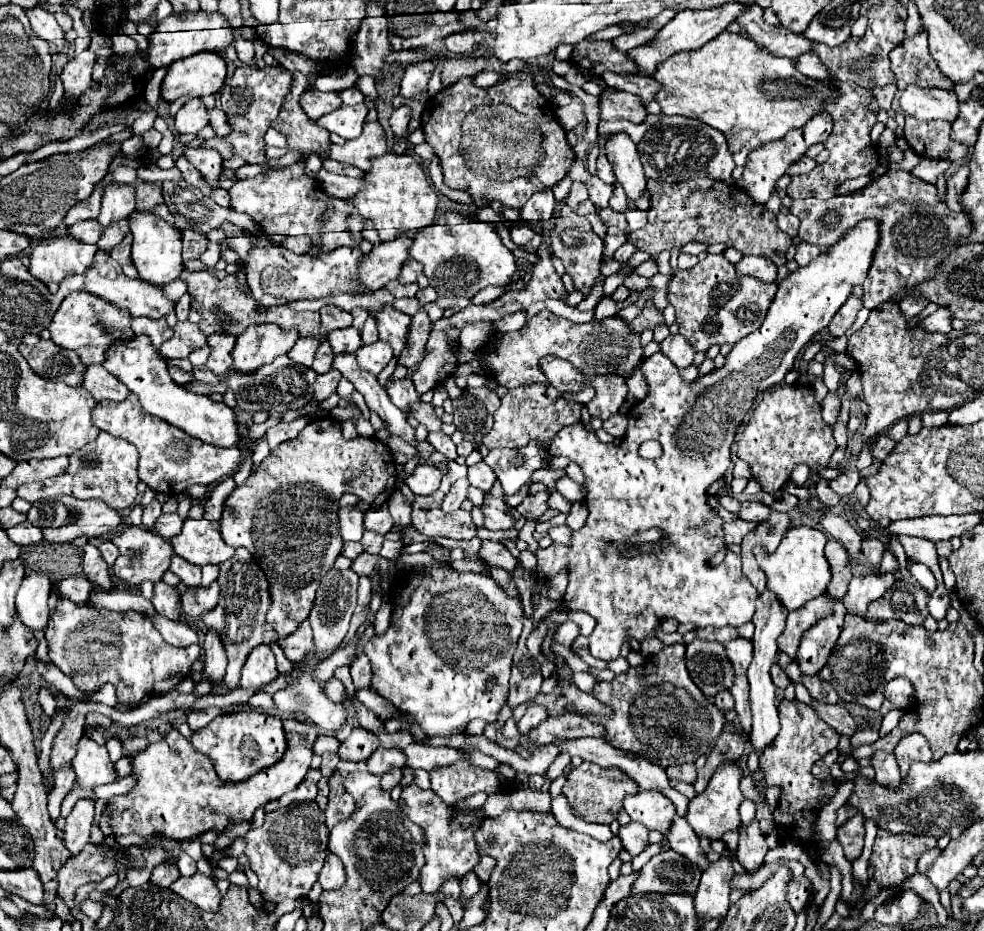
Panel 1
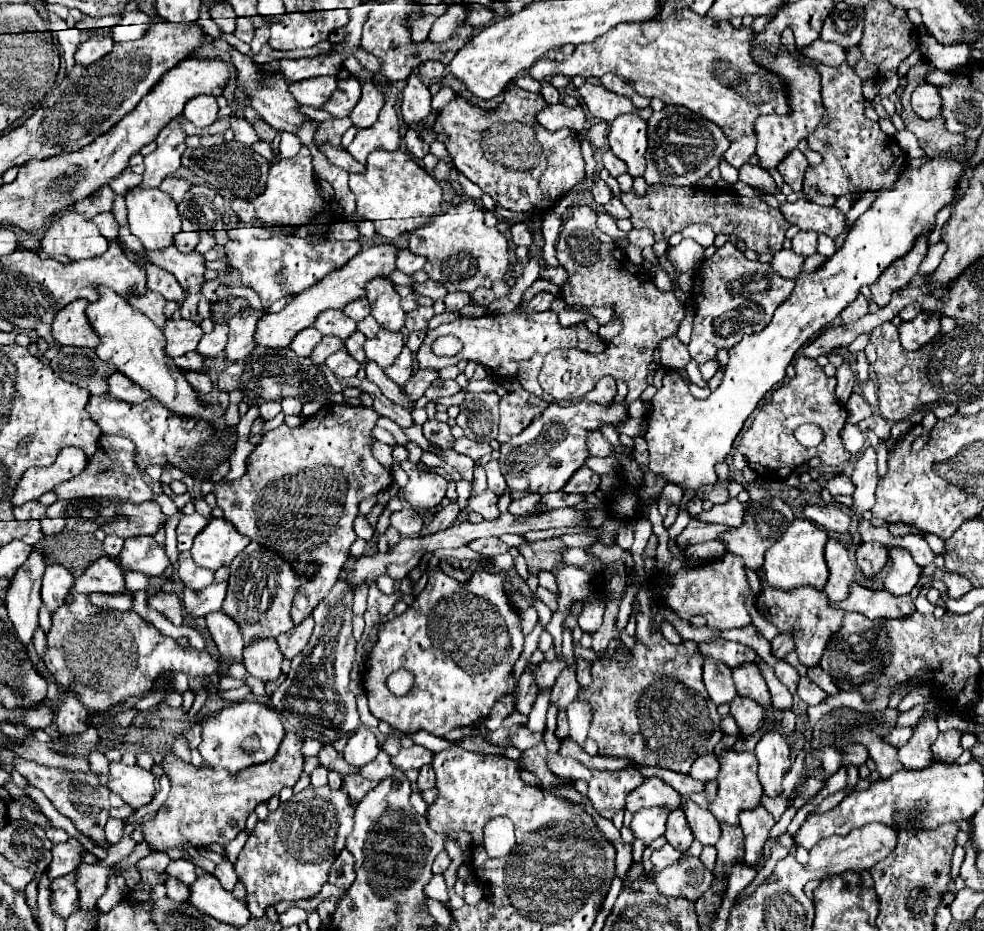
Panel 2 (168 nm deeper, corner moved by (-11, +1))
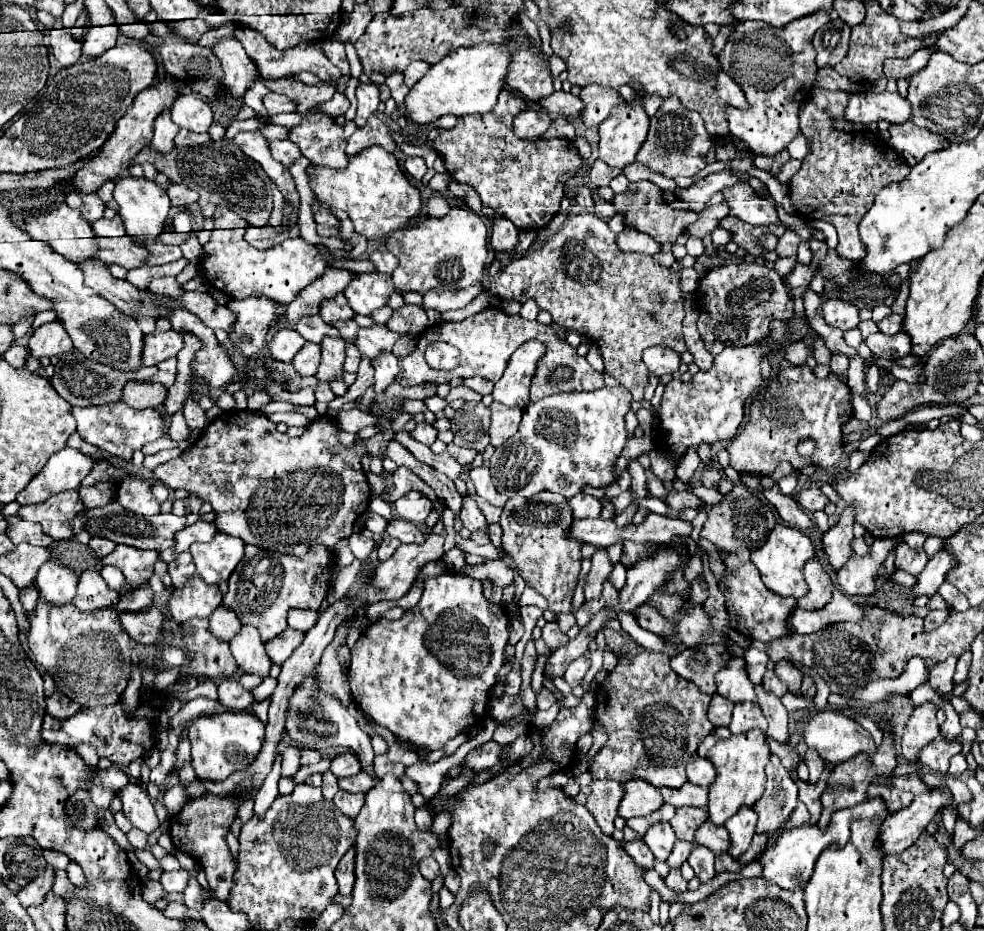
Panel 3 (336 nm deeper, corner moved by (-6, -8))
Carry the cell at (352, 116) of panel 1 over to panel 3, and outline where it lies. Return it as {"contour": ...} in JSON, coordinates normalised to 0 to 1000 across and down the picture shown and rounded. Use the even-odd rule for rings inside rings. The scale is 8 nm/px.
{"contour":[[[381,90],[363,92],[363,135],[367,137],[385,114],[385,95]]]}

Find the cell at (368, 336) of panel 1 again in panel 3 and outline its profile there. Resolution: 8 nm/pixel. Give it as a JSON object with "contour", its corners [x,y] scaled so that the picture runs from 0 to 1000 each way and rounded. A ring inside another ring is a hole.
{"contour":[[[357,344],[357,346],[338,346],[338,350],[347,354],[345,359],[349,359],[349,363],[351,363],[353,367],[359,367],[359,363],[361,363],[361,359],[363,359],[363,354],[365,354],[365,350],[361,348],[361,344]]]}

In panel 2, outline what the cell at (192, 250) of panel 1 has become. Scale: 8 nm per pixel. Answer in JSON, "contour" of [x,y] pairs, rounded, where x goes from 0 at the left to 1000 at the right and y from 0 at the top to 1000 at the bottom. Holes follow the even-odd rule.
{"contour":[[[183,250],[183,252],[179,252],[179,257],[177,257],[177,263],[181,265],[181,270],[185,270],[185,272],[195,272],[197,267],[199,267],[199,263],[201,263],[201,250]]]}

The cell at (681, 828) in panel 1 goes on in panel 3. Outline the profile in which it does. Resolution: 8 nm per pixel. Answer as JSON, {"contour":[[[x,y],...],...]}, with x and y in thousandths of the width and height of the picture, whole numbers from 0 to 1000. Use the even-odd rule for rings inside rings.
{"contour":[[[670,883],[662,887],[662,892],[658,892],[658,898],[653,898],[653,904],[662,911],[668,924],[678,924],[684,913],[686,894],[680,887],[680,883]]]}

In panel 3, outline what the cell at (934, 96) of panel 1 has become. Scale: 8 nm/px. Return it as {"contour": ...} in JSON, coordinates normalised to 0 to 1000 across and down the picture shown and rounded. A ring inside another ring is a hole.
{"contour":[[[912,99],[865,101],[857,127],[869,133],[885,133],[893,129],[916,133],[926,127],[926,112]]]}

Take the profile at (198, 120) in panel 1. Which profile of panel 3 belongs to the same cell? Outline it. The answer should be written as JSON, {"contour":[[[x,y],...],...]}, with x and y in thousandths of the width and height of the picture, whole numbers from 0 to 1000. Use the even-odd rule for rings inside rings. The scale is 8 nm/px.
{"contour":[[[182,101],[174,114],[174,127],[182,137],[194,142],[210,142],[210,137],[216,133],[212,112],[198,101]]]}

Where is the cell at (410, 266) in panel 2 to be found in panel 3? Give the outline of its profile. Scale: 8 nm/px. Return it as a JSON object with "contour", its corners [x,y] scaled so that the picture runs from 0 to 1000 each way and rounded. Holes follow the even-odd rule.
{"contour":[[[381,269],[379,273],[375,273],[373,277],[381,288],[383,292],[387,294],[397,294],[401,288],[403,288],[403,277],[395,271],[395,269]]]}

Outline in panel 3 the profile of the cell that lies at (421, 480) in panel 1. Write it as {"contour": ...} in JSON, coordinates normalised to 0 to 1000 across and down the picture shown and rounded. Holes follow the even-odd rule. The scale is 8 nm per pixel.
{"contour":[[[416,528],[412,533],[408,533],[403,539],[401,539],[401,548],[405,550],[405,554],[410,559],[416,559],[416,561],[422,561],[422,563],[432,563],[436,550],[438,550],[440,541],[436,535],[432,535],[430,531],[426,528]]]}

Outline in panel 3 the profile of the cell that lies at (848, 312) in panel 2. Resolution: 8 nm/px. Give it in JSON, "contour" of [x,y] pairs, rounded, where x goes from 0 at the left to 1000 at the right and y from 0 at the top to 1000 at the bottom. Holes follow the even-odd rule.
{"contour":[[[840,320],[834,327],[836,333],[836,342],[842,350],[847,352],[855,352],[855,354],[865,354],[871,352],[873,348],[873,333],[867,327],[861,327],[853,320]]]}

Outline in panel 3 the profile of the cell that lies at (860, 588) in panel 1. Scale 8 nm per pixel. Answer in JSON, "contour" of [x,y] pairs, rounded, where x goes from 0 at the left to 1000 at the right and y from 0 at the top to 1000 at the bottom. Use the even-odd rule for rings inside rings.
{"contour":[[[954,591],[940,608],[940,612],[934,617],[934,627],[928,632],[928,640],[948,640],[954,629],[960,625],[962,612],[971,610],[971,602],[966,599],[966,595],[962,595],[962,591]]]}

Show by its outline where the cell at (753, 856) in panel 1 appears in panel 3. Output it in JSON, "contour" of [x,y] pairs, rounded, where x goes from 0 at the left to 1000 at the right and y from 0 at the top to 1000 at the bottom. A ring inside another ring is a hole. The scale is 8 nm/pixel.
{"contour":[[[755,866],[751,874],[747,874],[737,883],[737,889],[741,892],[741,898],[743,898],[743,909],[739,913],[741,919],[749,922],[761,911],[763,900],[767,896],[767,885],[769,885],[769,874],[759,866]]]}

